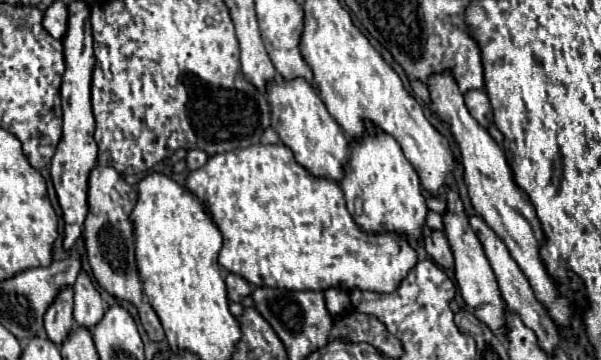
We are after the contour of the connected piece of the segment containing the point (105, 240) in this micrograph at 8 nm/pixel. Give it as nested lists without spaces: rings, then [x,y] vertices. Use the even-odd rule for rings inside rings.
[[[103,166],[93,168],[89,178],[89,214],[87,214],[85,232],[83,232],[87,258],[99,286],[103,286],[115,298],[133,302],[139,310],[141,324],[149,334],[149,338],[155,342],[161,342],[165,336],[163,336],[159,316],[147,302],[141,302],[143,286],[139,282],[139,272],[135,266],[135,238],[131,230],[131,220],[129,220],[131,206],[135,206],[135,190],[117,174],[117,170],[103,168]]]

